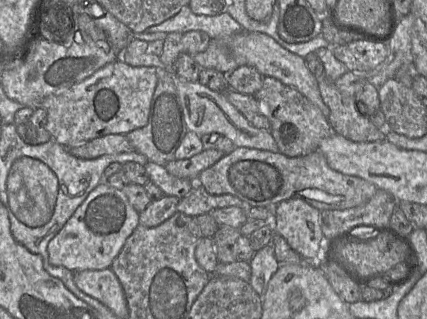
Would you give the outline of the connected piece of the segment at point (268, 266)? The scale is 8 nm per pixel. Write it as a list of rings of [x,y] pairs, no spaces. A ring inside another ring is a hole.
[[[269,244],[256,251],[249,263],[251,266],[249,283],[261,297],[262,301],[270,279],[280,266],[280,263],[275,257],[273,245]]]

